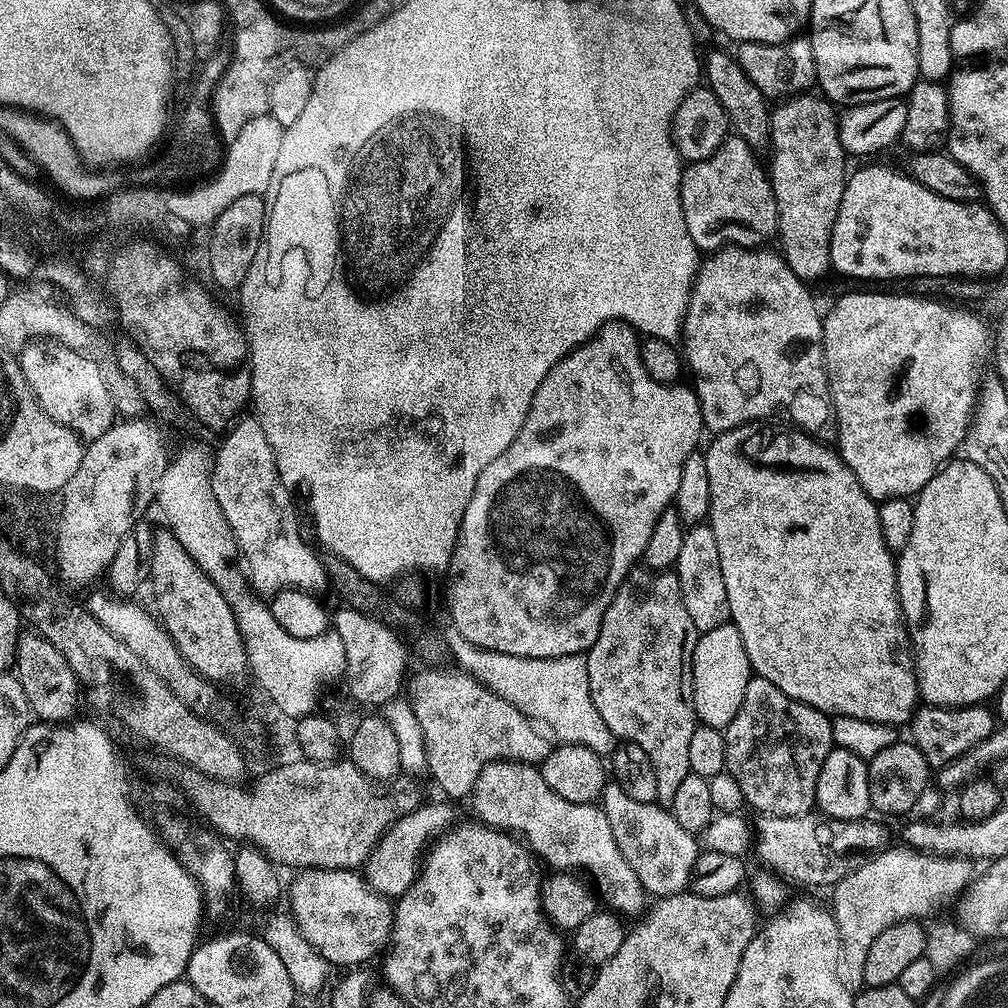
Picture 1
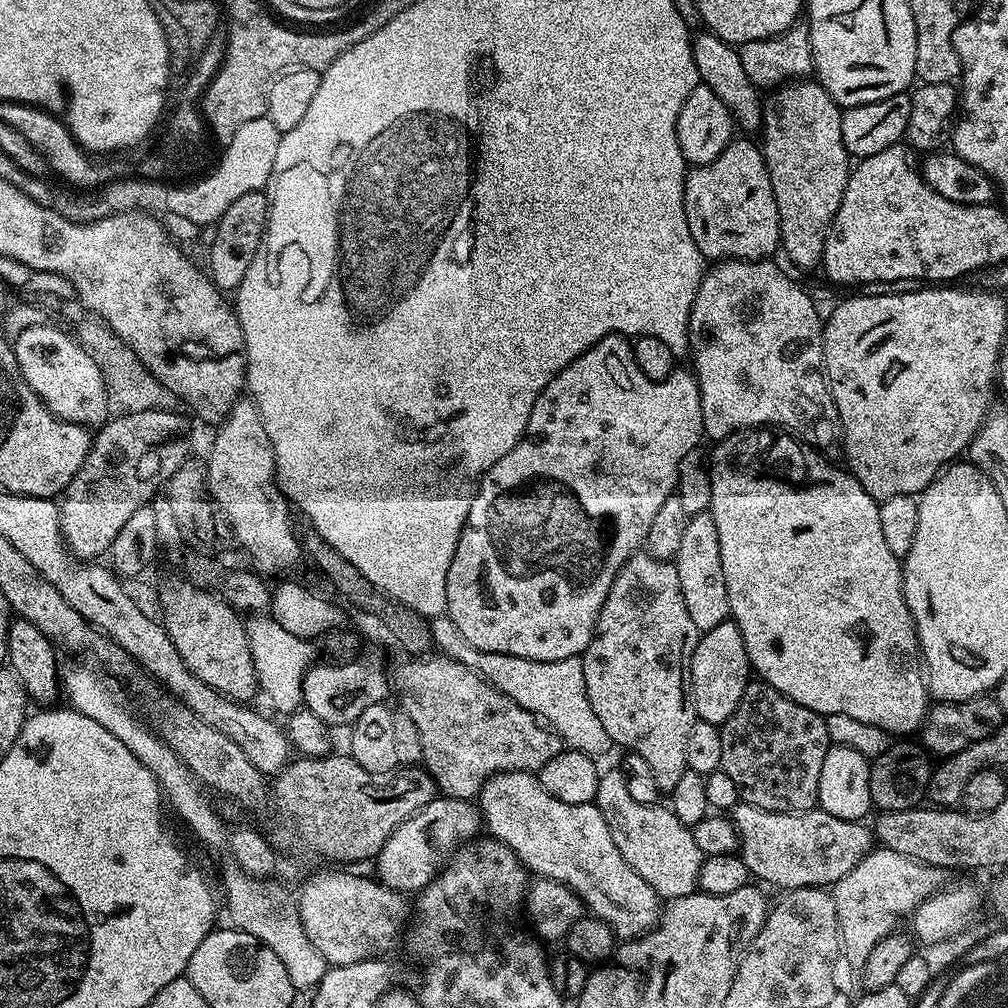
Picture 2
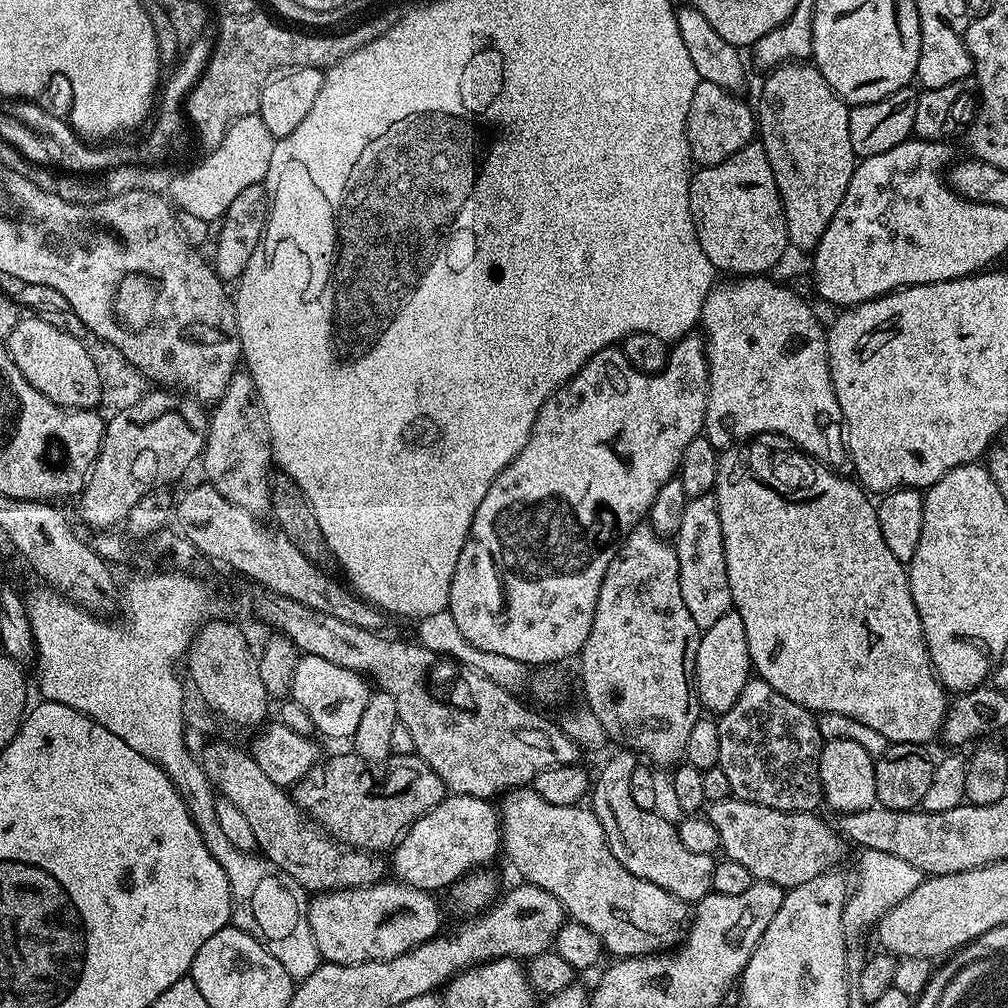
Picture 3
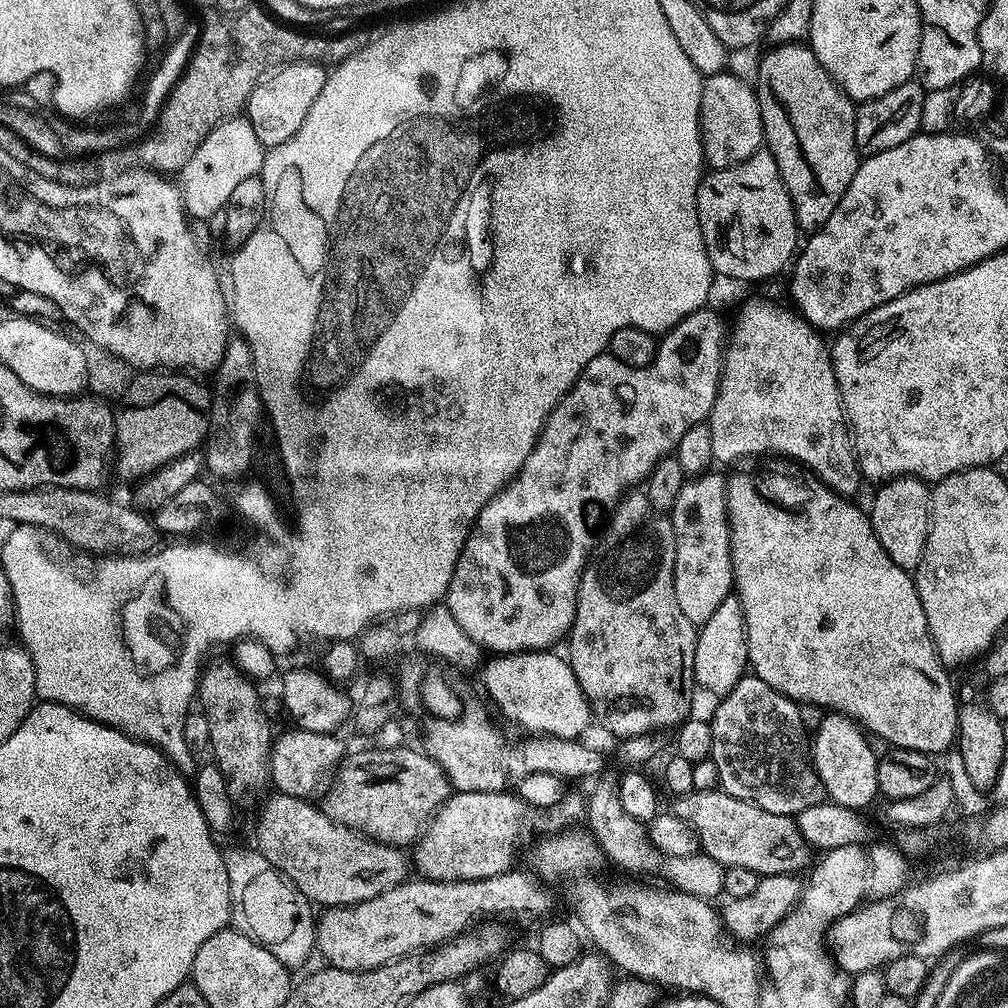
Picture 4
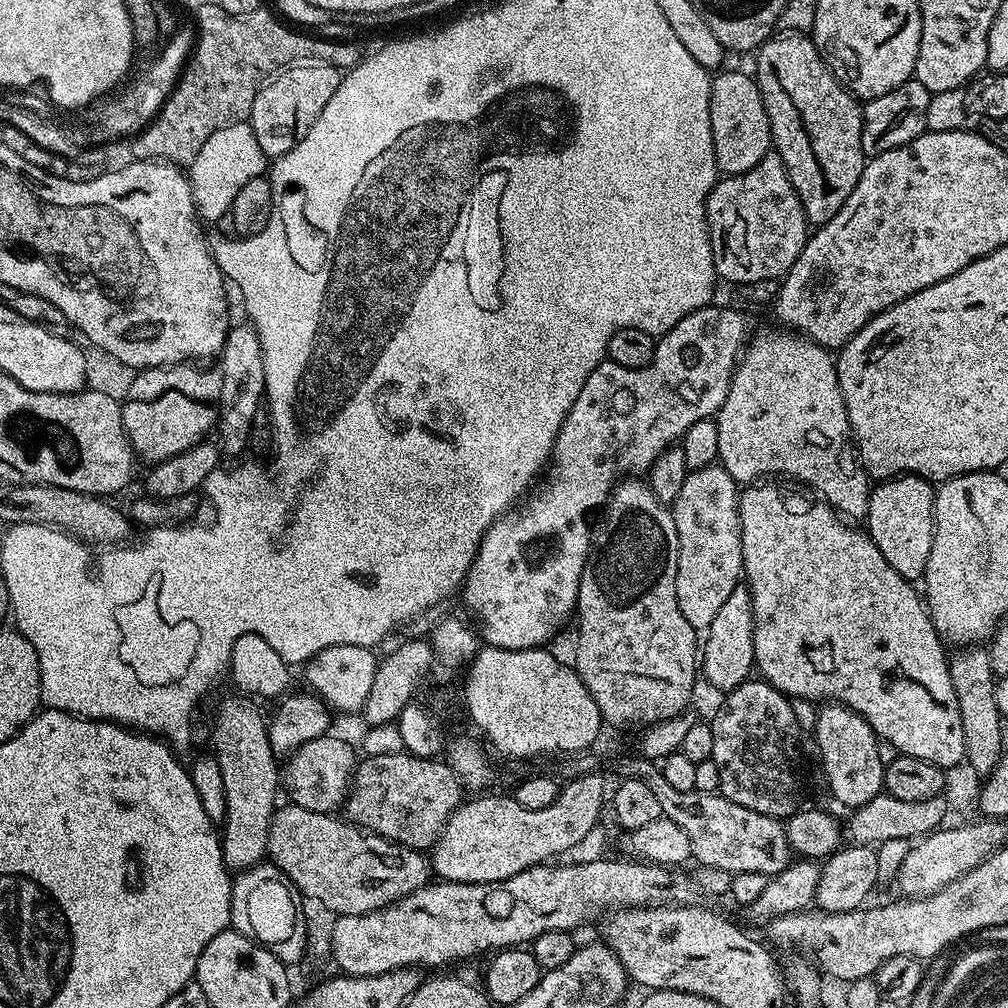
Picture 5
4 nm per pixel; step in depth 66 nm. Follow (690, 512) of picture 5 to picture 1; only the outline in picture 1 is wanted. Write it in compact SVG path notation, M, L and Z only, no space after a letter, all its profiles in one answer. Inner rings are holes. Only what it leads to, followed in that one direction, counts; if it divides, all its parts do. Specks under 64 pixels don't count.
M707 523L697 524L685 531L674 571L682 590L682 602L686 602L686 610L694 621L697 633L709 632L714 630L714 626L729 623L730 602L726 598L722 562L718 562L718 542L714 542L714 530Z

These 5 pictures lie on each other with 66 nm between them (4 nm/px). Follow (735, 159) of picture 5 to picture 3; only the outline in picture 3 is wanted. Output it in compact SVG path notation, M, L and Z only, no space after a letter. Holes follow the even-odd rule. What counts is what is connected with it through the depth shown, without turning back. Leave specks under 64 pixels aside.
M701 80L694 90L694 99L690 102L690 114L686 122L688 145L692 151L693 161L697 165L709 168L718 162L726 162L738 150L753 143L758 132L758 120L754 108L734 92L728 92L714 82Z

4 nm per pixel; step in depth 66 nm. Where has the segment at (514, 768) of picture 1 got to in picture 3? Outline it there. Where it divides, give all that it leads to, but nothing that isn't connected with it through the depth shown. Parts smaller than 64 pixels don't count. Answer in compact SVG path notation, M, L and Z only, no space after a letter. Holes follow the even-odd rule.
M523 786L504 792L498 811L502 852L508 855L509 862L516 867L519 879L534 886L542 886L542 890L550 890L550 894L562 902L565 913L573 921L592 930L603 947L609 953L613 952L613 957L650 956L671 949L681 939L690 920L689 905L674 894L662 890L662 886L654 886L654 882L646 882L646 878L630 874L630 870L626 870L626 866L614 858L602 824L591 807L574 804L554 806L554 802L546 802L546 798L539 796L531 786Z

